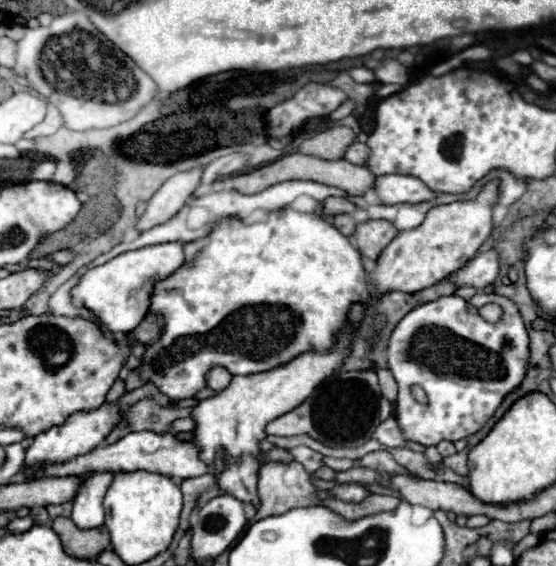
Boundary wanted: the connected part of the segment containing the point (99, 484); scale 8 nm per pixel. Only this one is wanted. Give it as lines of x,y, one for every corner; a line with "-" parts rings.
88,473
88,477
90,477
90,485
86,485
86,489
80,489
80,493
74,499
74,507
70,515
74,525
80,529
94,529
104,523
102,501
106,489
114,479
112,473

